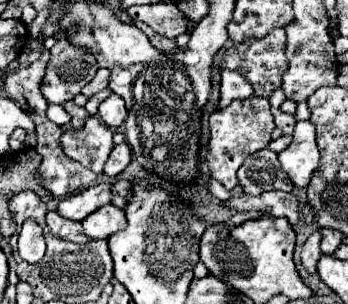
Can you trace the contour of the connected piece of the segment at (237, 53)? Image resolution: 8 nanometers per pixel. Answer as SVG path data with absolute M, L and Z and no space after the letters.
M278 28L278 30L272 30L270 34L266 34L266 38L252 38L250 42L232 44L228 50L224 50L218 66L222 70L234 70L234 72L242 74L252 84L254 96L268 98L270 92L280 86L280 76L286 70L284 46L286 46L286 32L282 28Z

